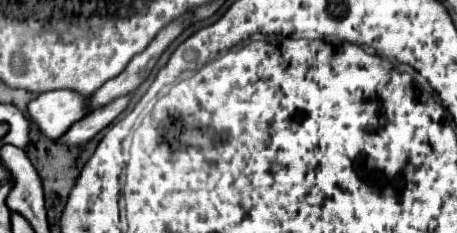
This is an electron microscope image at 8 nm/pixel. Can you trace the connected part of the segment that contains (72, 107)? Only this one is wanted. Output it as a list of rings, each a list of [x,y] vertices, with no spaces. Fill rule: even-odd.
[[[65,89],[41,93],[27,103],[27,111],[29,119],[49,139],[61,137],[75,121],[87,115],[85,97],[77,97],[77,93]]]

